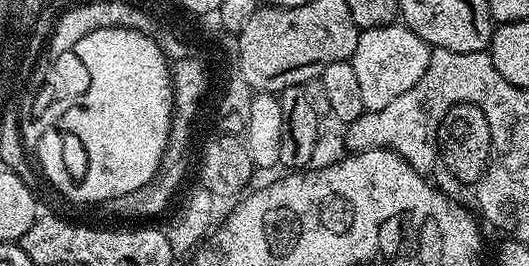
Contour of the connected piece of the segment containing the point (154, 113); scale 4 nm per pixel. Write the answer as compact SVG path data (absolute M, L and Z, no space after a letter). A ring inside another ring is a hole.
M98 28L98 32L90 32L88 36L82 36L78 40L80 45L80 58L88 62L88 70L92 70L92 90L88 90L88 106L82 113L70 116L66 123L65 134L58 136L49 136L40 142L40 158L38 166L44 169L44 174L48 177L48 182L56 190L61 190L72 202L100 202L106 204L112 198L126 196L126 192L134 192L142 188L158 172L162 156L166 152L167 140L171 132L171 120L173 113L172 104L172 72L169 59L164 57L163 50L160 49L160 43L154 38L147 38L142 32L131 30L130 28Z

